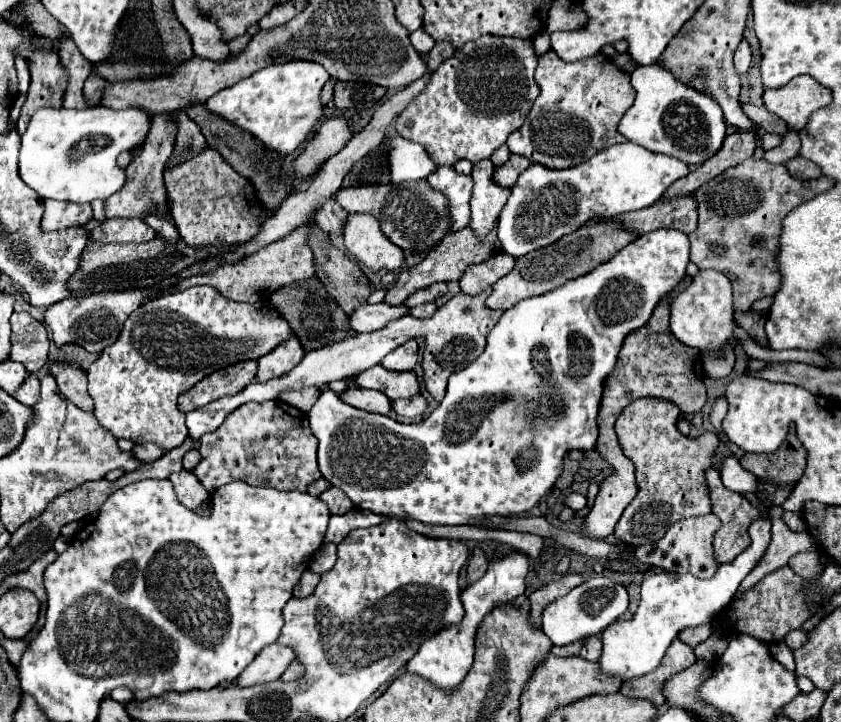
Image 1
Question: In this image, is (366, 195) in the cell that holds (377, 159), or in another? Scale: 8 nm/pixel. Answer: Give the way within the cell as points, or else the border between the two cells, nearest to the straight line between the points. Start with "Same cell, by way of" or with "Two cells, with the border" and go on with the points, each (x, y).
Two cells, with the border (342, 187), (350, 188), (391, 183)

